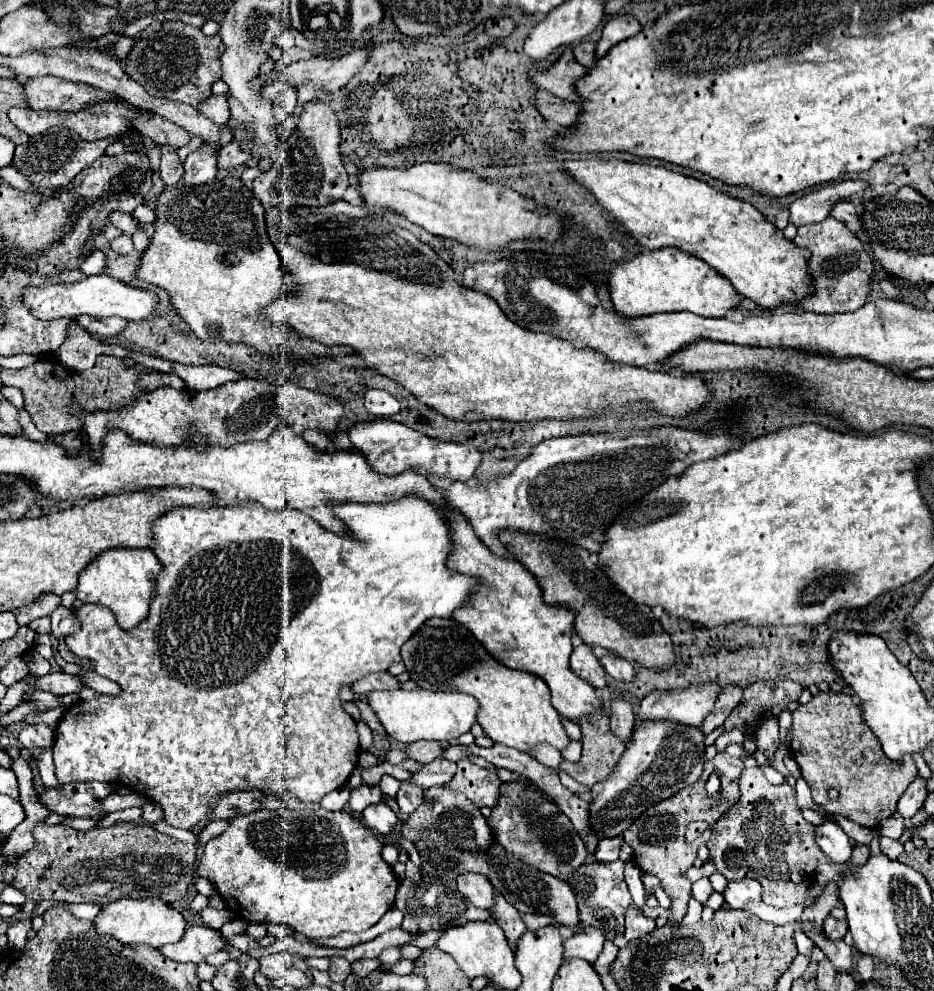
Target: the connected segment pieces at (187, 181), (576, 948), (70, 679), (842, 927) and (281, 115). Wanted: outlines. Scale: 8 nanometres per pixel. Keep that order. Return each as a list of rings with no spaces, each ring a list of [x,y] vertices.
[[[202,145],[202,149],[188,155],[184,161],[184,175],[182,181],[186,187],[198,187],[206,181],[212,181],[216,177],[216,153],[218,149],[210,149],[210,145]]]
[[[586,927],[582,933],[574,933],[564,941],[564,961],[584,959],[588,963],[594,963],[602,951],[604,941],[606,939],[602,937],[602,933]]]
[[[58,671],[58,673],[48,673],[44,677],[36,677],[34,687],[40,687],[54,695],[66,695],[66,693],[78,693],[86,685],[78,675],[68,675],[64,671]]]
[[[828,917],[824,921],[824,937],[828,941],[838,941],[844,939],[844,935],[848,933],[848,923],[846,921],[836,921],[834,917]]]
[[[288,85],[282,93],[278,93],[274,97],[274,109],[276,109],[278,119],[284,121],[288,115],[292,115],[294,107],[296,107],[296,89],[292,85]]]

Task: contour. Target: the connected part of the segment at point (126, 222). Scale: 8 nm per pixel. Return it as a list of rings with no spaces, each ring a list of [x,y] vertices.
[[[122,211],[112,213],[112,215],[110,215],[110,221],[112,221],[120,231],[124,231],[126,235],[134,235],[134,233],[138,231],[138,221],[136,221],[132,215],[126,215],[126,213],[122,213]]]

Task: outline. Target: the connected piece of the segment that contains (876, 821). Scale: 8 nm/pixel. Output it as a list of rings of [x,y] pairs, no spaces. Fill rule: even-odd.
[[[818,693],[794,713],[790,751],[802,769],[804,781],[812,789],[812,797],[828,813],[838,813],[858,825],[876,829],[896,811],[898,797],[918,777],[912,757],[902,765],[890,761],[882,753],[882,745],[862,719],[860,705],[848,693]],[[828,789],[838,789],[840,797],[830,801]]]

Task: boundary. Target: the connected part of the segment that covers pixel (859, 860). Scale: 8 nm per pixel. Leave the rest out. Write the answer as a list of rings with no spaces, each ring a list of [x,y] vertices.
[[[858,843],[854,849],[852,849],[852,855],[850,855],[850,865],[864,865],[870,857],[870,847],[868,845],[862,845]]]

